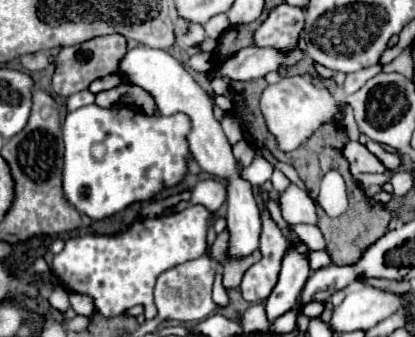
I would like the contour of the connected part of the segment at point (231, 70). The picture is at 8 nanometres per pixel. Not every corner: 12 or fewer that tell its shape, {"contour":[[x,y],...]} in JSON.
{"contour":[[245,46],[209,78],[263,78],[297,64],[305,52]]}

